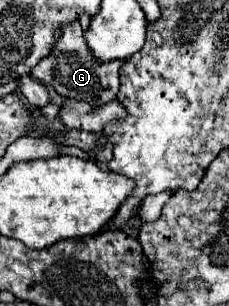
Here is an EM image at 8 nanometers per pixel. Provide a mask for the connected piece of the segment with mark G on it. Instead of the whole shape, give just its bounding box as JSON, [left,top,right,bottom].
[31,21,125,105]

